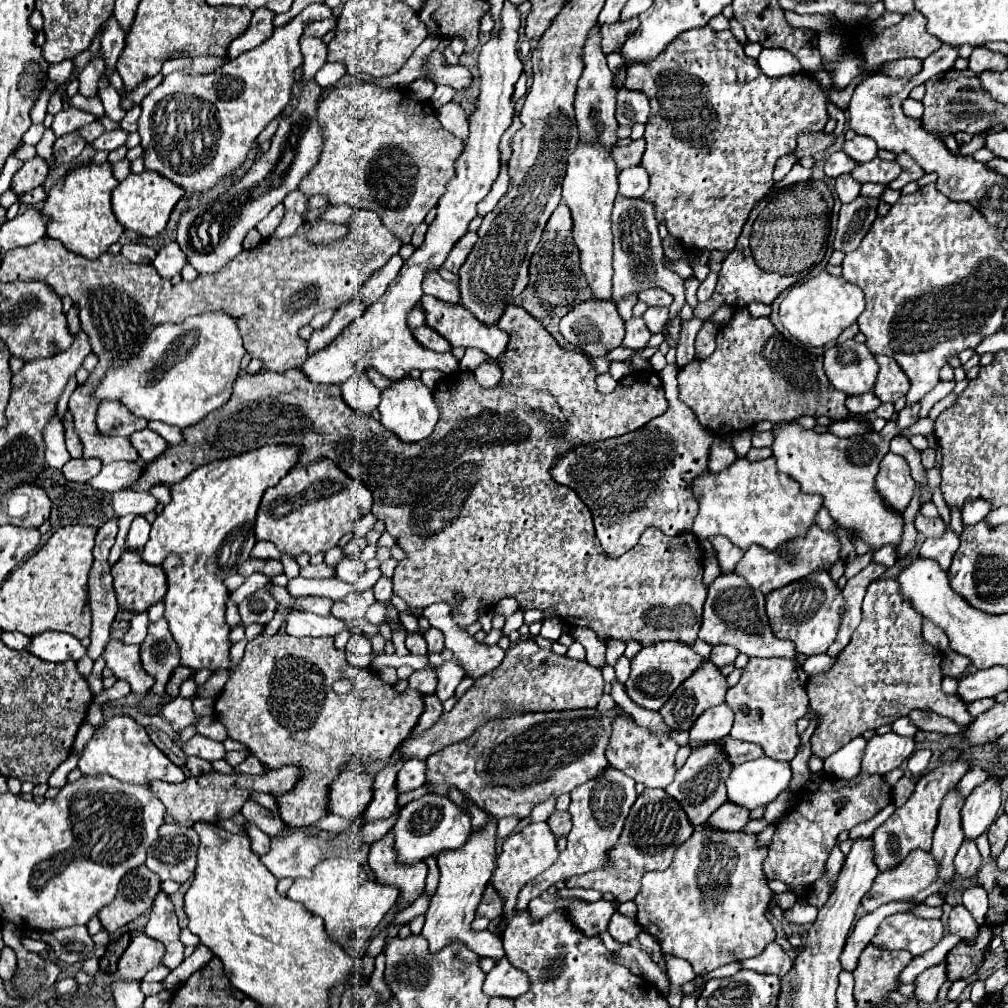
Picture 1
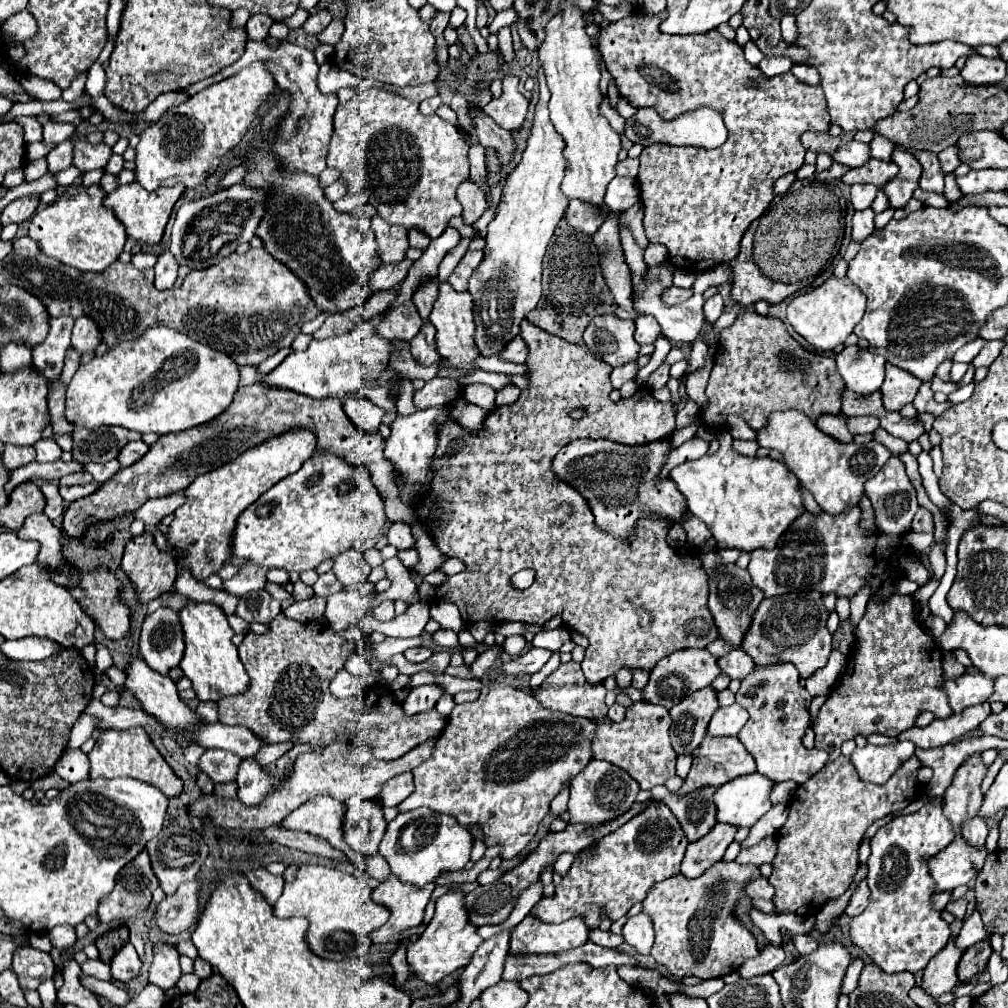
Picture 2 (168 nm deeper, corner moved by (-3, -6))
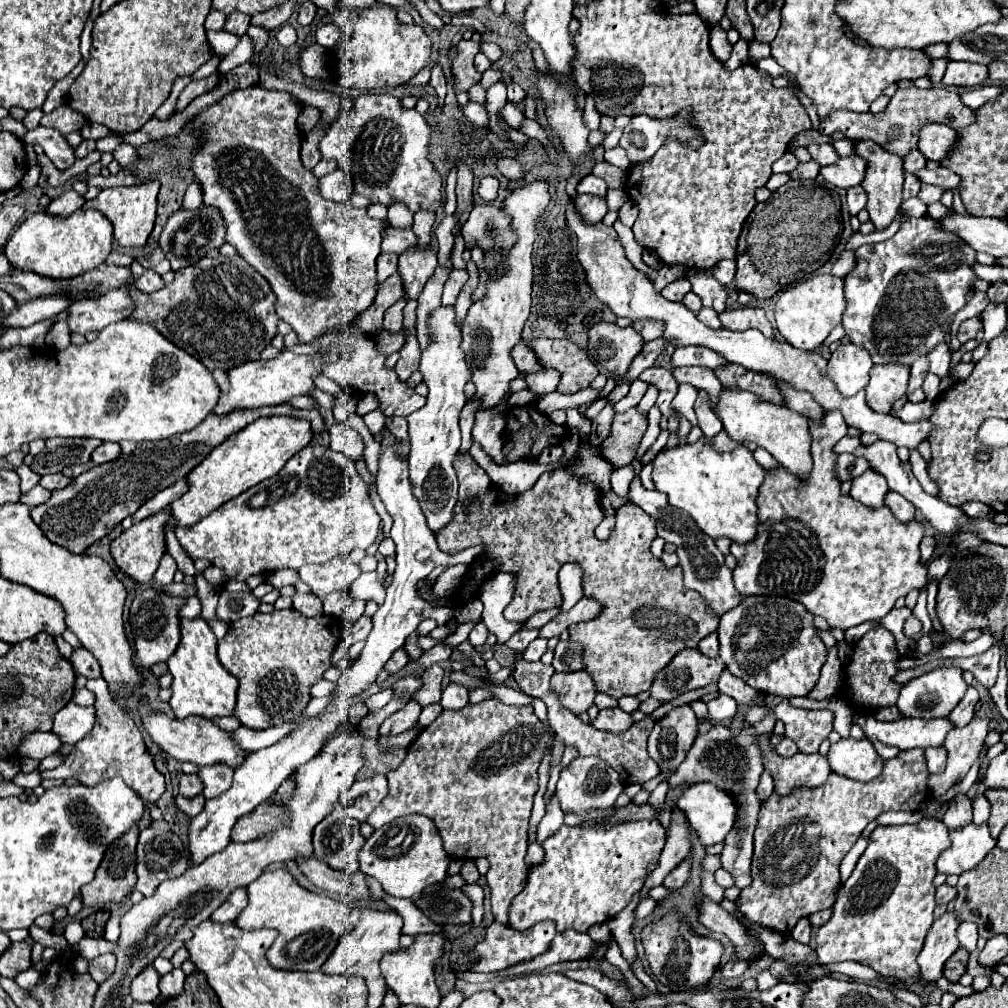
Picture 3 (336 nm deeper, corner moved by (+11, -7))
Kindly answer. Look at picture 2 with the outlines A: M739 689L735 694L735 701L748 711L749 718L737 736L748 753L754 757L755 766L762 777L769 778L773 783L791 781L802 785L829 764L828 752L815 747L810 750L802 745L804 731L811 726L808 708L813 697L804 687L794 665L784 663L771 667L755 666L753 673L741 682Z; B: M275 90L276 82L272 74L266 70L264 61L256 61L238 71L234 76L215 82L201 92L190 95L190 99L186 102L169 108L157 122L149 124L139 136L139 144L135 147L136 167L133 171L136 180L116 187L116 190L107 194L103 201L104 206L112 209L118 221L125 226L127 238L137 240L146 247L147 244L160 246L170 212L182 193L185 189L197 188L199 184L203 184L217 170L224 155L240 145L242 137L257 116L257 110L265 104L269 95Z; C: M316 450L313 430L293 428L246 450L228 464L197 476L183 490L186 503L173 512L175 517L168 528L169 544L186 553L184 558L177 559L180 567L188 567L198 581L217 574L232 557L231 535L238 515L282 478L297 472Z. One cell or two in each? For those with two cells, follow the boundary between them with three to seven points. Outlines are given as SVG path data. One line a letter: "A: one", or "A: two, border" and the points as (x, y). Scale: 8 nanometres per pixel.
A: one
B: two, border (134, 181), (148, 190), (175, 184), (181, 184), (185, 188)
C: one

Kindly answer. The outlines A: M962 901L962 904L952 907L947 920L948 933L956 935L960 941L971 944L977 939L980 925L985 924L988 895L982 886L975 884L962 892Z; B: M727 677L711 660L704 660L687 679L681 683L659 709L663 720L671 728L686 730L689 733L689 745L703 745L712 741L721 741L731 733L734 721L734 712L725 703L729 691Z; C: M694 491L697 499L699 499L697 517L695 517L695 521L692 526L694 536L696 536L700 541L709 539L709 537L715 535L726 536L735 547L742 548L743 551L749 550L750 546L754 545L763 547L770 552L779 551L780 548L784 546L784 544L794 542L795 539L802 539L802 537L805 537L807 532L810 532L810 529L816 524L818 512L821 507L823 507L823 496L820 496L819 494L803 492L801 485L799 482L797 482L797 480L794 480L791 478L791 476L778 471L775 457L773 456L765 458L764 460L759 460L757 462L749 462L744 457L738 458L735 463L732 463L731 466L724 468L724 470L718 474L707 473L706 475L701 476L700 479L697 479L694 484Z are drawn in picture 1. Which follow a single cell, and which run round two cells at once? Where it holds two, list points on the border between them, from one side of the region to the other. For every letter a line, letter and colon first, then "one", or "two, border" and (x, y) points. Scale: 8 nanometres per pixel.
A: two, border (962, 904), (971, 915), (979, 925)
B: two, border (724, 703), (721, 702), (709, 707), (688, 730)
C: one

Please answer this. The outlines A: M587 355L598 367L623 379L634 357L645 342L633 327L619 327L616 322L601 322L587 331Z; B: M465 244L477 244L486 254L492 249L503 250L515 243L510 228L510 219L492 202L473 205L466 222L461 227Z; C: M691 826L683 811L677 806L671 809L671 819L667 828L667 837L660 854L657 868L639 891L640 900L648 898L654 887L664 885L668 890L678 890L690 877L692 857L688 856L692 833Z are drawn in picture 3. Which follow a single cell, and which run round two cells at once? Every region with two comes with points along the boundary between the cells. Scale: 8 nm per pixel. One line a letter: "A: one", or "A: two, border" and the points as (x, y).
A: one
B: one
C: two, border (687, 856), (665, 876), (662, 881), (663, 884)

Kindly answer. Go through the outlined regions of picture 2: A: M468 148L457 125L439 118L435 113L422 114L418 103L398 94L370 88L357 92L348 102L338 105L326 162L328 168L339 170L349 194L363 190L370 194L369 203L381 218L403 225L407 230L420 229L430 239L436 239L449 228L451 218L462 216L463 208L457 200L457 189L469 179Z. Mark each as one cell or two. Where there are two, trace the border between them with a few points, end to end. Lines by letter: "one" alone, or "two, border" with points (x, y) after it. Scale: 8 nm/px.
A: one

